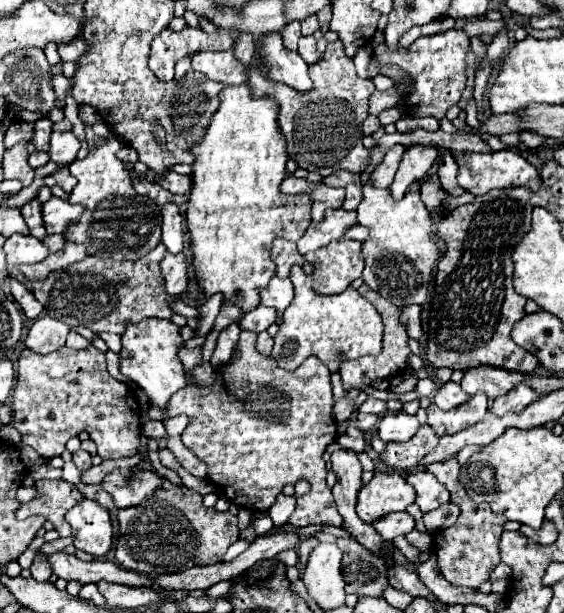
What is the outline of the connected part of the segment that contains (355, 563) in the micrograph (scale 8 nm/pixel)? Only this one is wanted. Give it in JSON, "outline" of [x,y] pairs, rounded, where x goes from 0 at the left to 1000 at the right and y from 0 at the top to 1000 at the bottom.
{"outline":[[[601,878],[598,891],[608,897],[605,933],[615,953],[612,966],[633,972],[679,972],[679,962],[690,956],[679,914],[629,881]]]}

